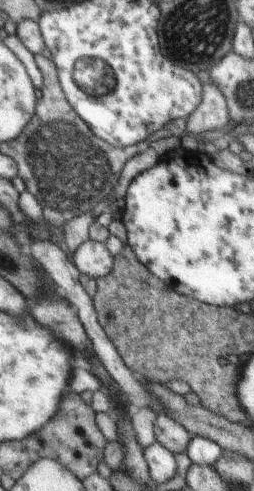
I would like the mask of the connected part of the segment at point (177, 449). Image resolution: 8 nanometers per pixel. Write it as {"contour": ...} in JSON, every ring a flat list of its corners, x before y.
{"contour":[[158,415,154,421,155,439,171,454,185,453,192,439,181,423,170,419,168,416]]}

